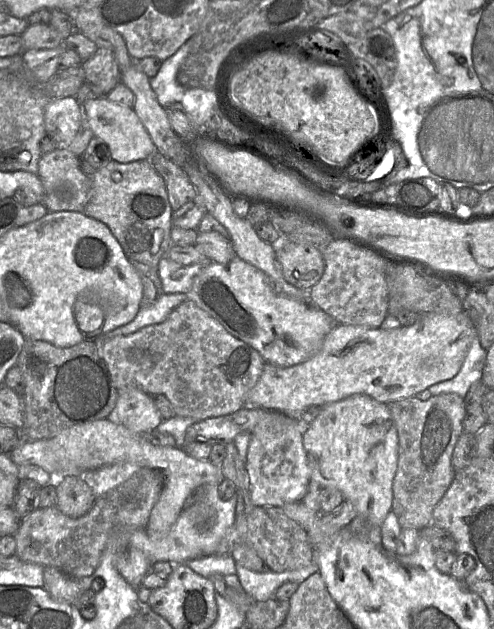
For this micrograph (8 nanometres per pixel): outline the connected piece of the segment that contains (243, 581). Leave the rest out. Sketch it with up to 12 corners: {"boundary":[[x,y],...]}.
{"boundary":[[235,564],[236,576],[253,602],[274,597],[285,582],[301,583],[318,564],[284,572],[255,572]]}

